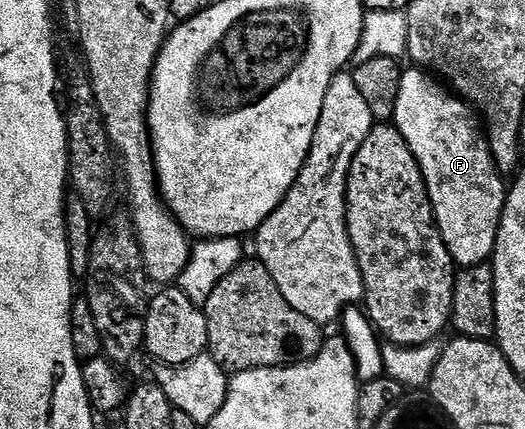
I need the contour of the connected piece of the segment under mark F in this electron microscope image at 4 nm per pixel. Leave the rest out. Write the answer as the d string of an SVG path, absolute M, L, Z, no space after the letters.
M410 66L402 74L400 95L396 98L392 123L408 142L420 166L428 190L428 198L432 202L432 210L440 230L440 238L444 238L444 246L448 246L448 254L452 254L455 265L463 269L487 263L494 255L502 211L506 209L508 184L507 181L502 181L505 180L503 173L499 172L494 164L490 142L484 135L483 125L474 109L461 96L451 91L445 83L435 79L429 71Z

